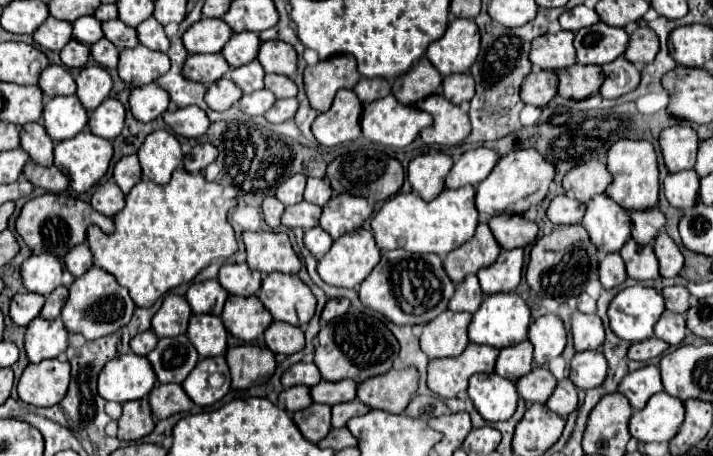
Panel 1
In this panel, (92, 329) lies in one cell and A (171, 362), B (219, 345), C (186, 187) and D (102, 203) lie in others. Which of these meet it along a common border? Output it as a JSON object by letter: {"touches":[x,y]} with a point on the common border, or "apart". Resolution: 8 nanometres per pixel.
{"A":"apart","B":"apart","C":{"touches":[117,283]},"D":"apart"}

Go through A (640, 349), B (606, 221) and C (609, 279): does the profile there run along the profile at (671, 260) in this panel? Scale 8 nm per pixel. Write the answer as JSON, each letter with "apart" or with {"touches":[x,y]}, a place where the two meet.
{"A":"apart","B":"apart","C":"apart"}

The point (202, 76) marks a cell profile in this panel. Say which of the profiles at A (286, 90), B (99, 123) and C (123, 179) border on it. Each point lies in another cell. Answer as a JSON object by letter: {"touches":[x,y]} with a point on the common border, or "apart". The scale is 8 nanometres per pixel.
{"A":"apart","B":"apart","C":"apart"}

